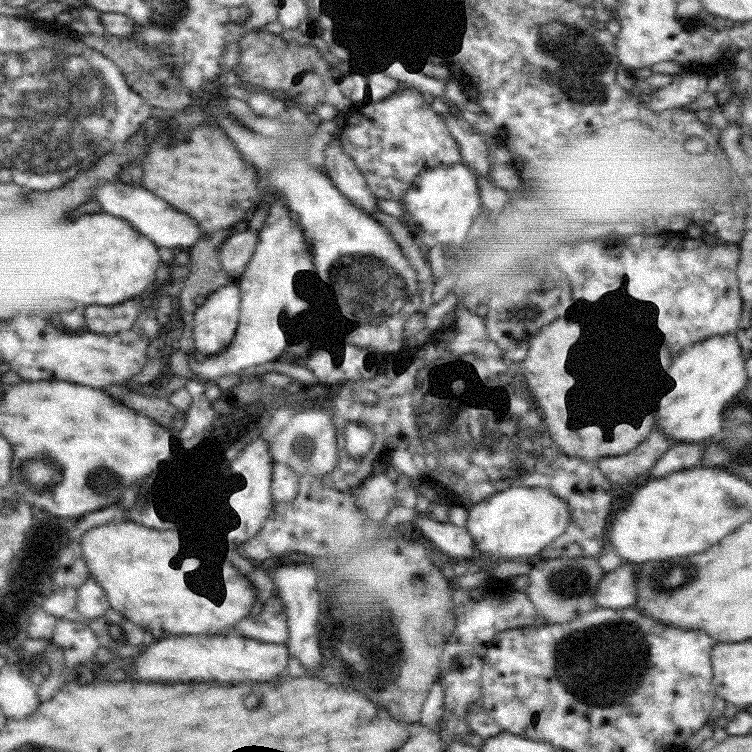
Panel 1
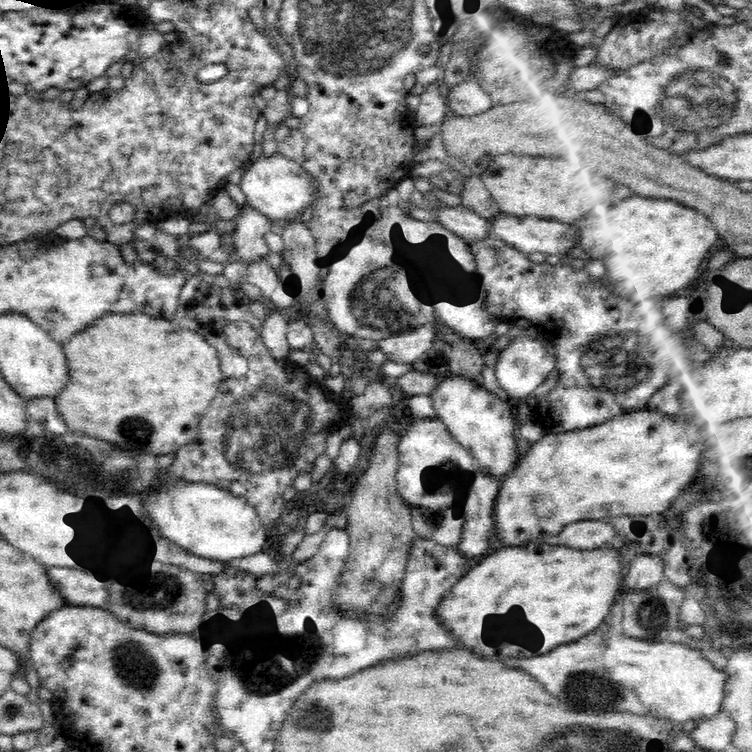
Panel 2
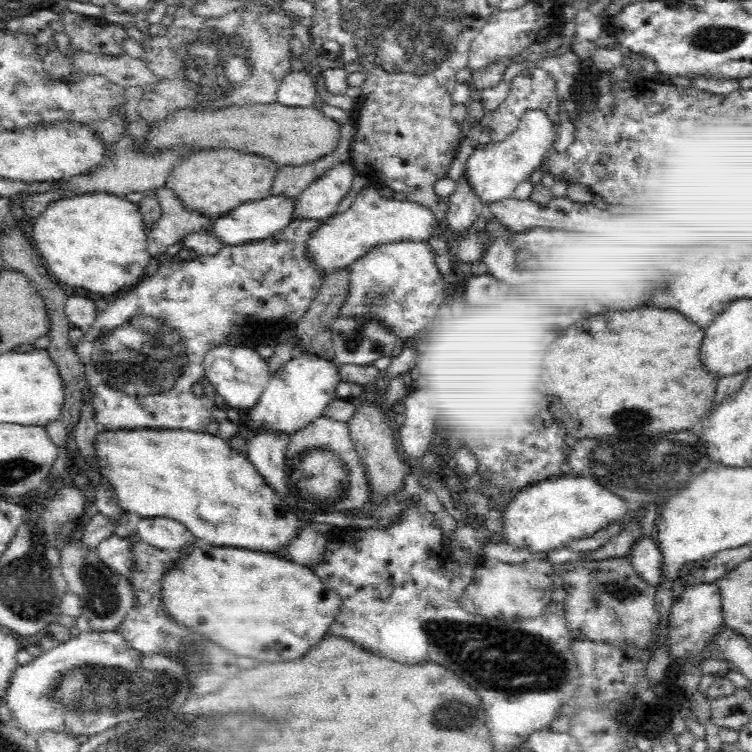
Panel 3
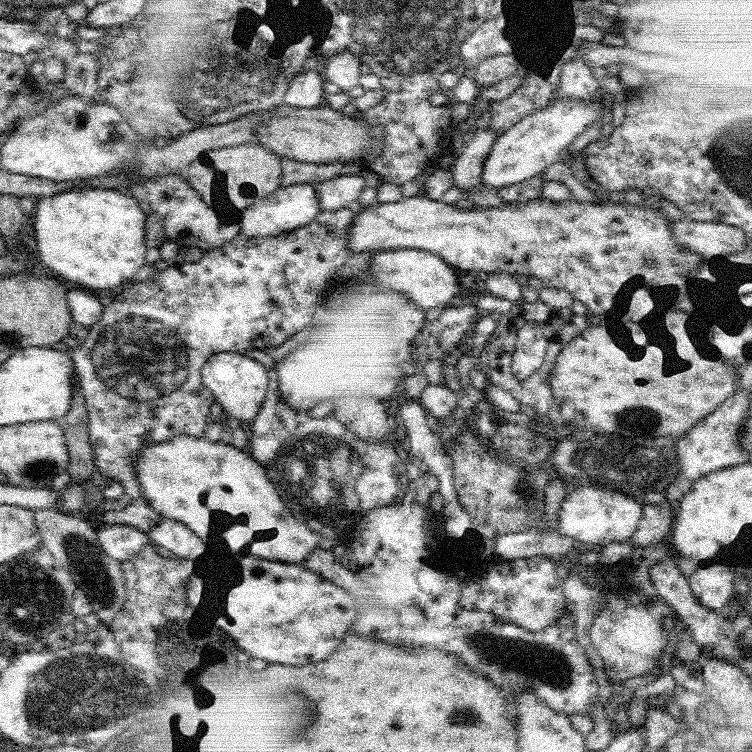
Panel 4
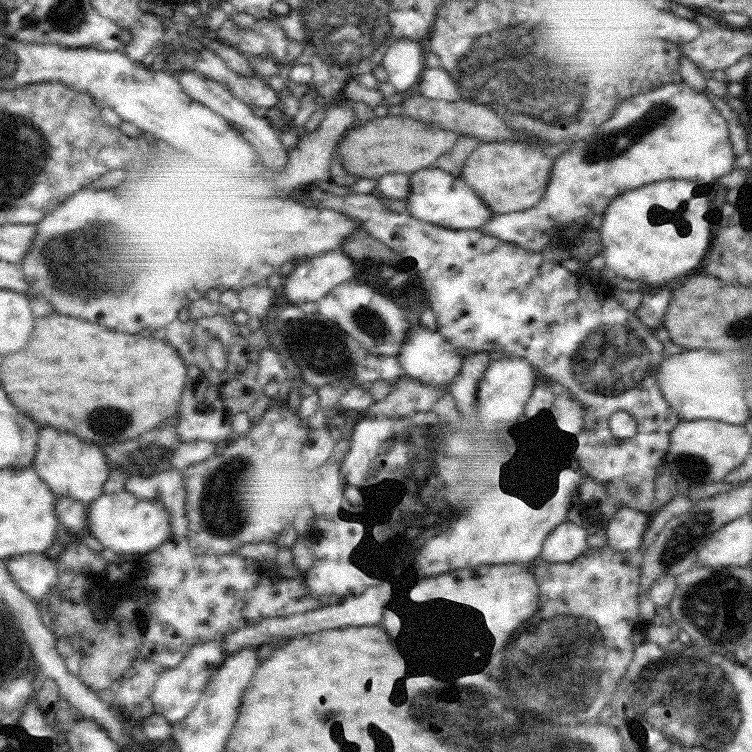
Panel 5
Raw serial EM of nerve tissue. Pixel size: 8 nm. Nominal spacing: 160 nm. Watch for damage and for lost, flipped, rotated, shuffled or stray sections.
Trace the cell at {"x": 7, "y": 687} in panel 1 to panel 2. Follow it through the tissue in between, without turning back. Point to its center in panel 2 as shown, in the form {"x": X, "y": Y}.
{"x": 715, "y": 733}

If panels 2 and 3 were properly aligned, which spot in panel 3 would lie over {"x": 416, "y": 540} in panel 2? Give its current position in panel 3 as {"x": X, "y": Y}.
{"x": 338, "y": 535}

